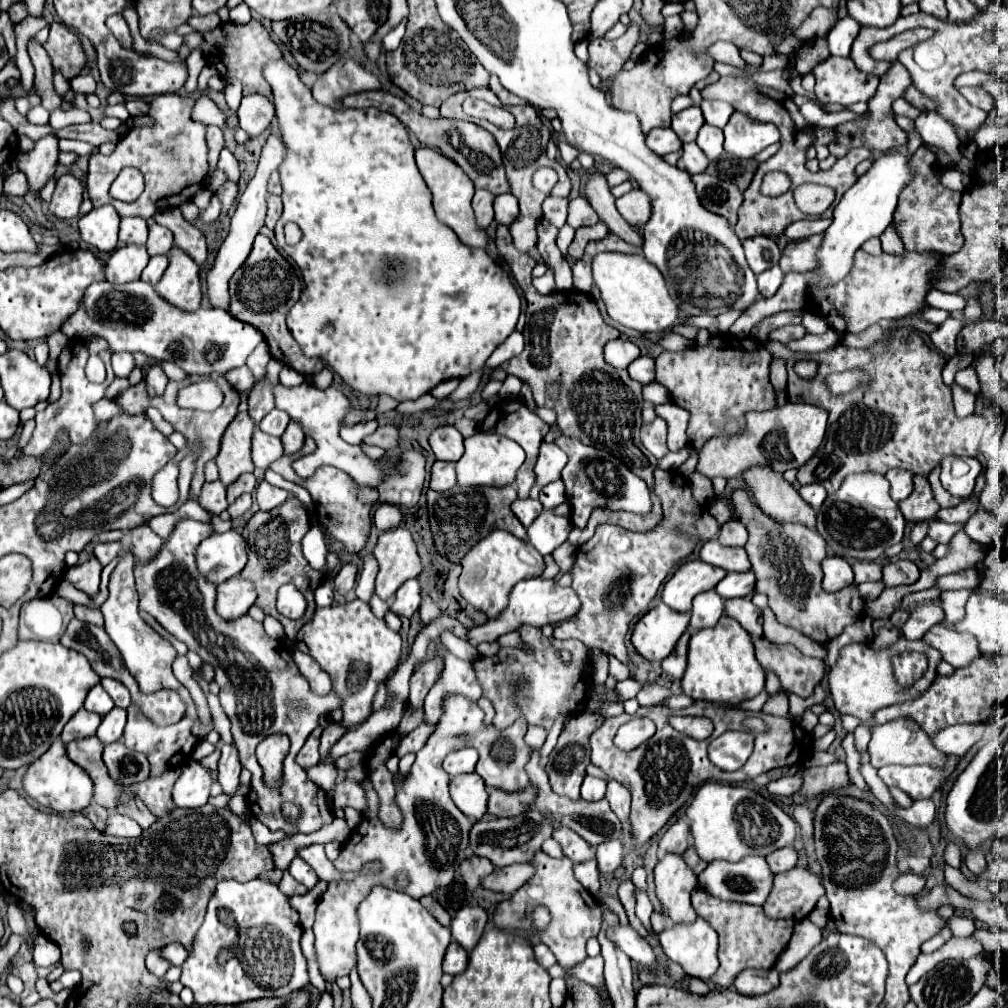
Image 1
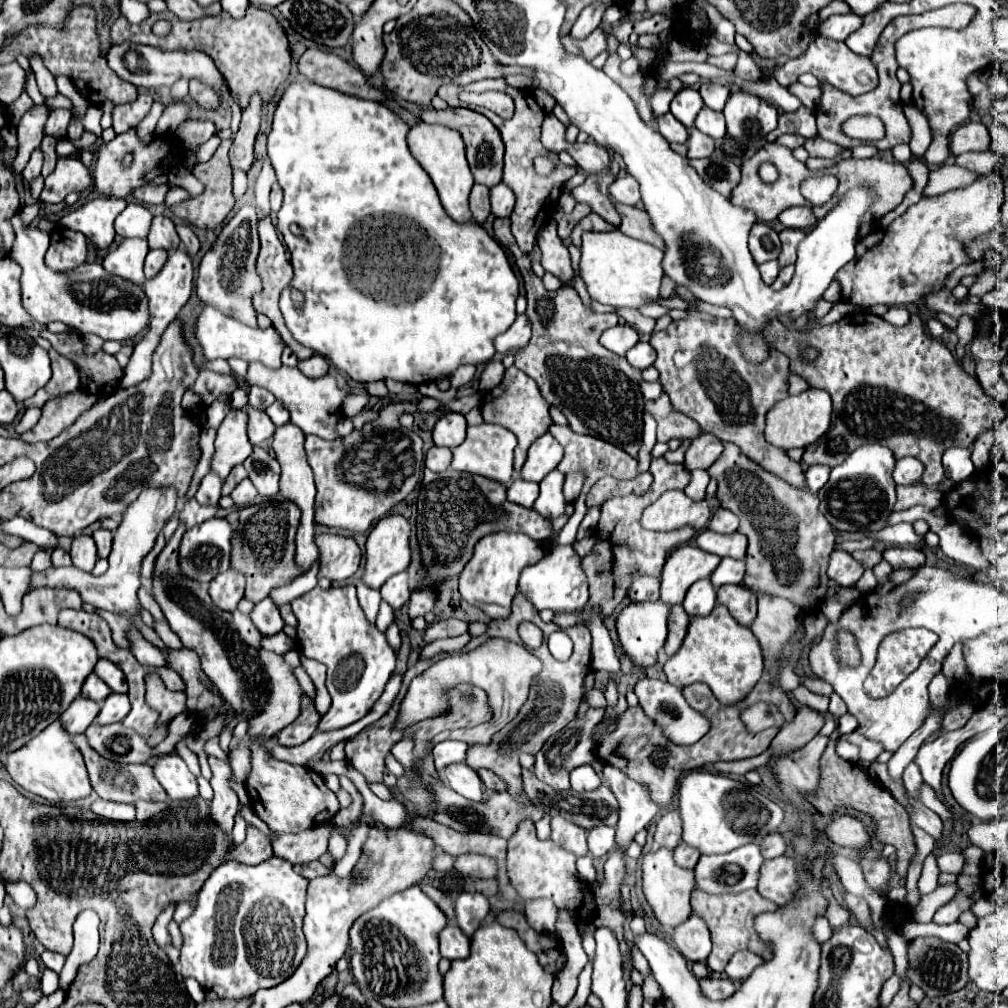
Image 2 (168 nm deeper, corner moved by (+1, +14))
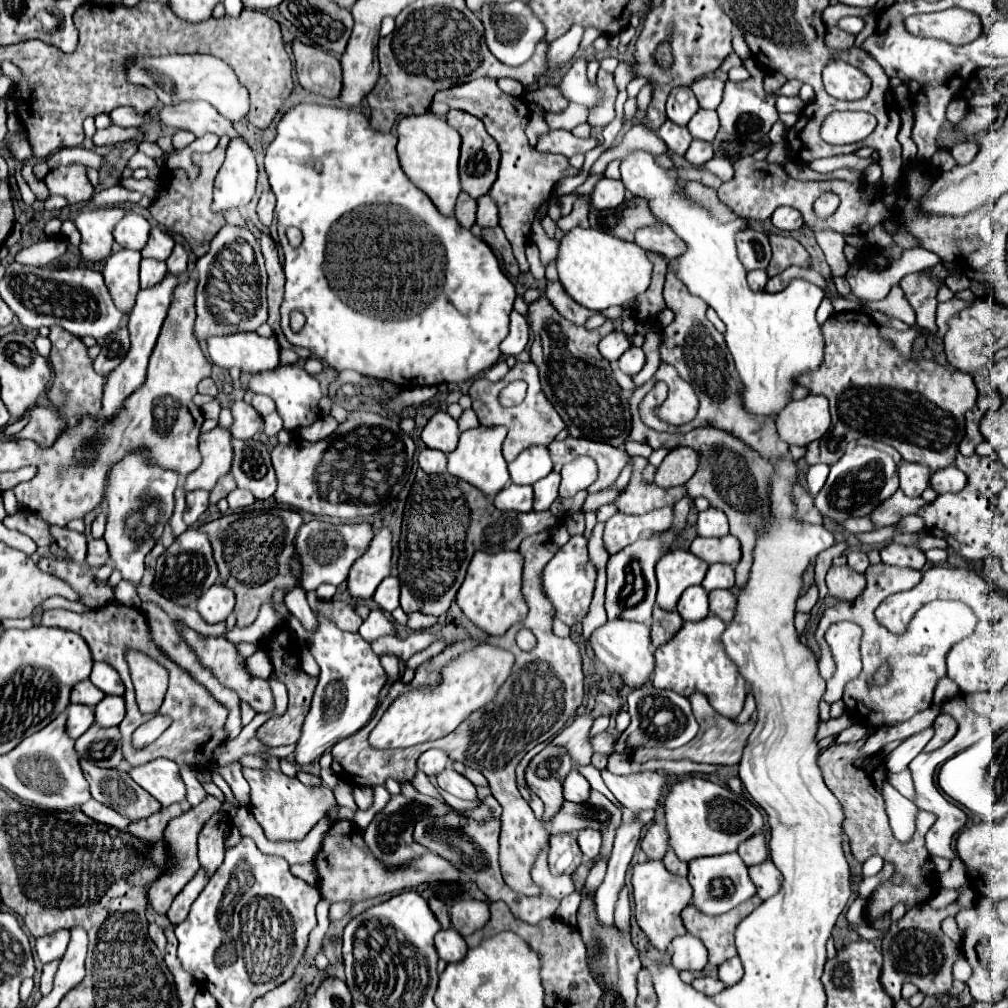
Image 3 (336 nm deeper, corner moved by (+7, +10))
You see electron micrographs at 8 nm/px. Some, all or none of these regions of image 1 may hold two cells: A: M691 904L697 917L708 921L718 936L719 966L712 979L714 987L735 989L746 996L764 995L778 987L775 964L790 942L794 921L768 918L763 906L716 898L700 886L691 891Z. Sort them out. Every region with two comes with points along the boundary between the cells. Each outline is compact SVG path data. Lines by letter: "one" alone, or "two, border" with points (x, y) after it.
A: two, border (774, 967), (766, 969), (746, 968), (736, 976), (732, 983), (732, 988)

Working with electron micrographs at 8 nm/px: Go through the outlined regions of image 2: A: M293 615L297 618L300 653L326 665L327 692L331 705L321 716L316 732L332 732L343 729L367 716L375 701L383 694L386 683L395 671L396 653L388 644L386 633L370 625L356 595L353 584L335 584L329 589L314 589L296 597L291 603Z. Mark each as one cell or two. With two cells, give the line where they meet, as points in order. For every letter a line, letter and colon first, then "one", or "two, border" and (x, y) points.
A: one

